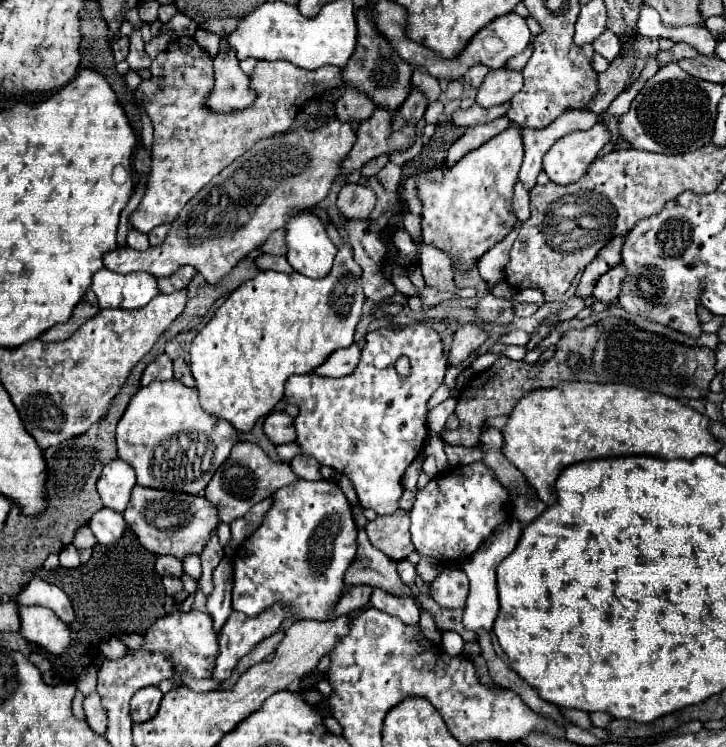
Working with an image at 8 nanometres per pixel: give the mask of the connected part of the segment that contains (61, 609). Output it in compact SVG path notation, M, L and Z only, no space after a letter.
M34 578L28 582L28 586L18 594L16 602L20 606L46 606L52 612L56 612L56 616L70 624L74 620L74 610L70 604L70 598L64 594L64 590L60 590L54 584L48 584L40 578Z

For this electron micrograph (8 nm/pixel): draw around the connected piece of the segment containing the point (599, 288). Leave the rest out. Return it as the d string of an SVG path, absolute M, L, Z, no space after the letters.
M618 264L616 268L608 270L604 276L600 276L600 282L594 284L594 290L592 290L592 298L596 302L602 302L602 304L614 304L616 298L618 298L618 292L620 292L620 282L624 278L626 270L622 264Z

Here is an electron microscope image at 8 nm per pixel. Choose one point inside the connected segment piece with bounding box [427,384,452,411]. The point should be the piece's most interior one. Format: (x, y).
(443, 392)

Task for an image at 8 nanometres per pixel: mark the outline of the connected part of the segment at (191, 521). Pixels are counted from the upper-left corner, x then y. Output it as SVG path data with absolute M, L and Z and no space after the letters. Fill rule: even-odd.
M134 486L130 504L124 510L124 520L148 552L156 556L170 554L178 560L184 560L190 554L202 554L204 546L220 524L214 504L208 502L204 496L156 490L146 486Z

